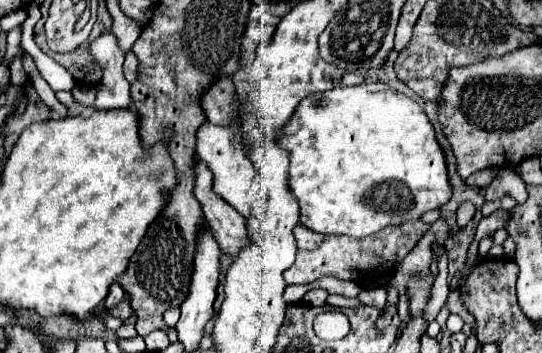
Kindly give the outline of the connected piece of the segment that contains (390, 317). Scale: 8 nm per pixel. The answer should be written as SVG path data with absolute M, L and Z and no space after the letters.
M393 305L389 307L384 311L384 313L385 316L380 317L377 321L377 326L379 326L379 328L383 329L390 325L399 327L401 325L402 321L398 315L397 306Z

